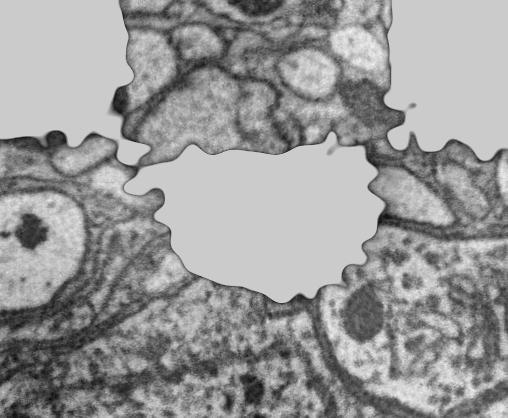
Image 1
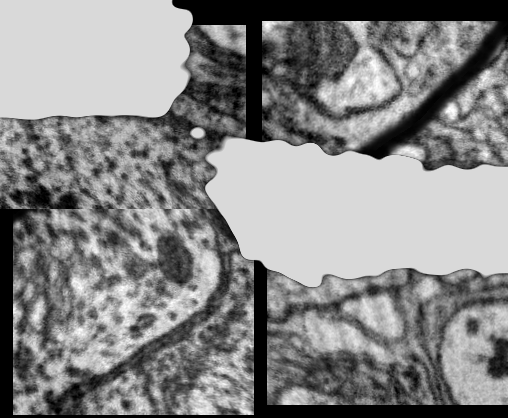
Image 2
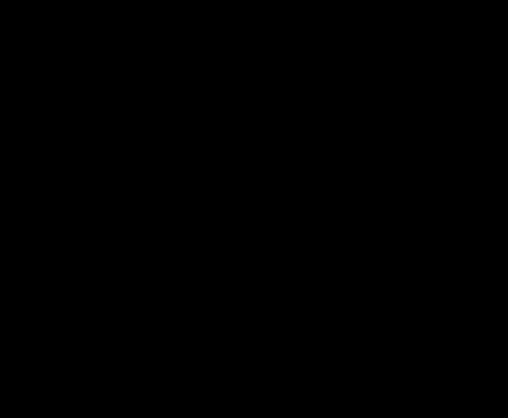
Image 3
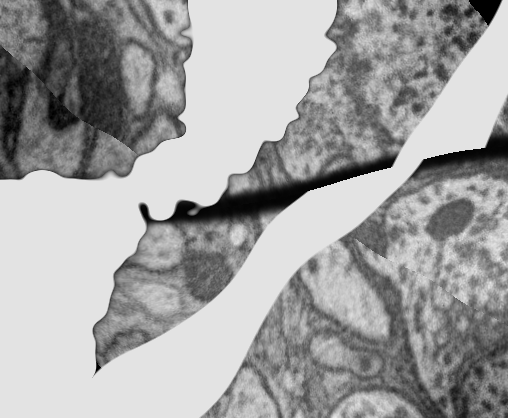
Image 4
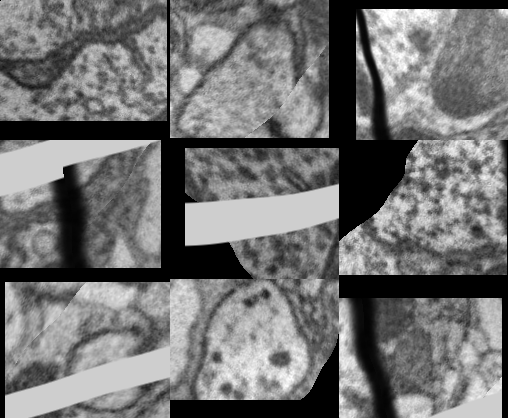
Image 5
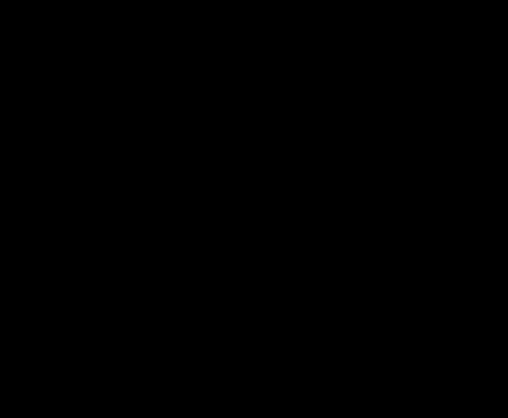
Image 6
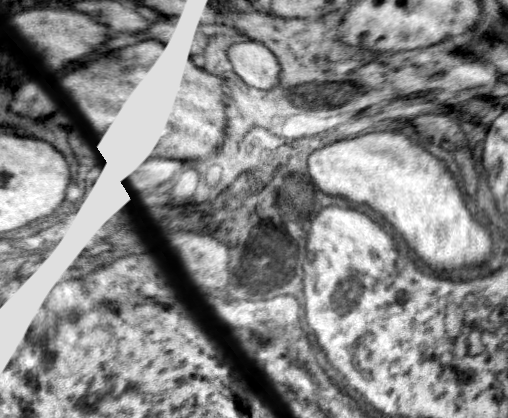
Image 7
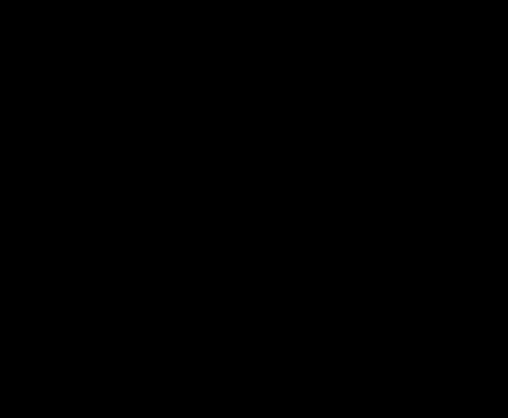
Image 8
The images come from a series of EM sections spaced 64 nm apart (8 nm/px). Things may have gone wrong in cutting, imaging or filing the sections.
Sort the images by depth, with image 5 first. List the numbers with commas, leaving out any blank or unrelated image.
5, 7, 2, 4, 1

